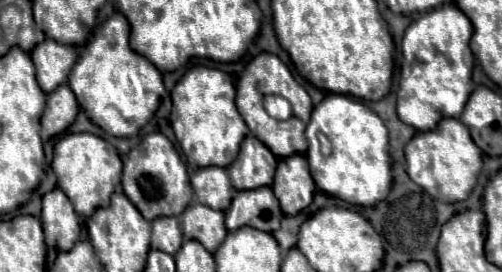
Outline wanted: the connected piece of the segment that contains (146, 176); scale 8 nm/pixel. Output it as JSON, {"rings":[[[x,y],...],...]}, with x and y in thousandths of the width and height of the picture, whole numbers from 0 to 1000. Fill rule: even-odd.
{"rings":[[[323,485],[295,493],[271,544],[255,559],[247,588],[243,691],[291,809],[307,809],[315,794],[359,794],[382,735],[382,684],[371,610],[343,522]]]}

